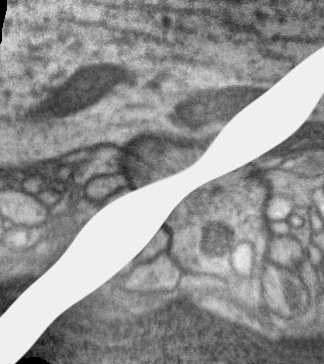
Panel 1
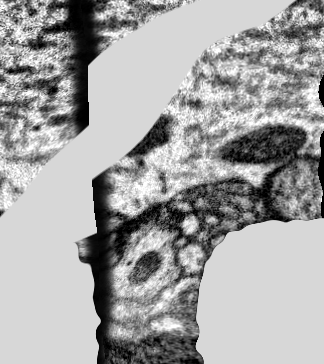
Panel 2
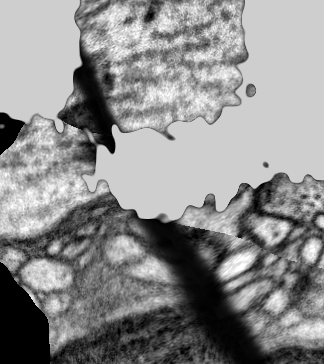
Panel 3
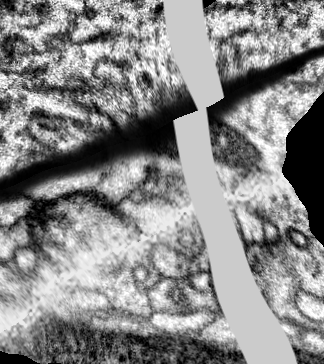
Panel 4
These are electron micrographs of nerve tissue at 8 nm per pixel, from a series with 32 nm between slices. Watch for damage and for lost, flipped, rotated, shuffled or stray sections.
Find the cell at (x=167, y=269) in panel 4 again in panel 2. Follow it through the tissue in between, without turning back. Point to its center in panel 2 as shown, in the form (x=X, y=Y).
(x=194, y=260)

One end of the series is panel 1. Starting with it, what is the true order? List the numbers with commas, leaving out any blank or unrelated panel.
1, 3, 4, 2

